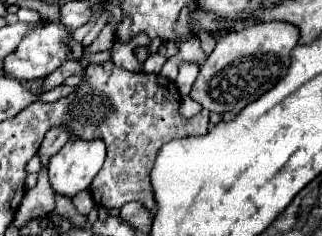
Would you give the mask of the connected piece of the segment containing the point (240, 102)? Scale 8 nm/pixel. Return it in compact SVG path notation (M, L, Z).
M285 21L255 23L229 33L217 41L213 53L201 65L189 97L211 113L239 113L285 77L291 65L291 51L297 47L297 43L299 29Z

